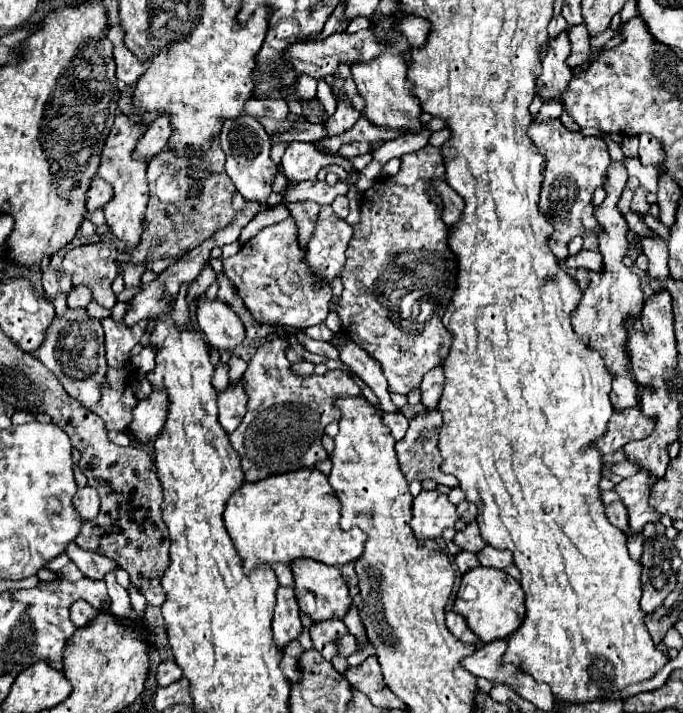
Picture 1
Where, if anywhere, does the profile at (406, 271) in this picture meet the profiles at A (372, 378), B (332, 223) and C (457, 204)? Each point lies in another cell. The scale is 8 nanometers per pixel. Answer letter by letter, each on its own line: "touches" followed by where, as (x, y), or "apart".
A: touches (377, 360)
B: touches (345, 252)
C: touches (441, 200)

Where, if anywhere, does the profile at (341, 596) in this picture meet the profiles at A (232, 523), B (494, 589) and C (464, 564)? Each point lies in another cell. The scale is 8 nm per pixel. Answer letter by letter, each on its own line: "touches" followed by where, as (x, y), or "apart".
A: touches (316, 561)
B: apart
C: apart

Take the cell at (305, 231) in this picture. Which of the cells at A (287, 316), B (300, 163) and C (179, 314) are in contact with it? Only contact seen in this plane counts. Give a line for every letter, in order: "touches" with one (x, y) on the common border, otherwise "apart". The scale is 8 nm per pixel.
A: touches (296, 233)
B: apart
C: apart

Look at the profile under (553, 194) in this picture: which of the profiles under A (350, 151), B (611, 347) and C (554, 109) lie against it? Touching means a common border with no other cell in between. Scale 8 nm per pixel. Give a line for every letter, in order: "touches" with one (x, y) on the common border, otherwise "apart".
A: apart
B: touches (605, 174)
C: touches (546, 119)

